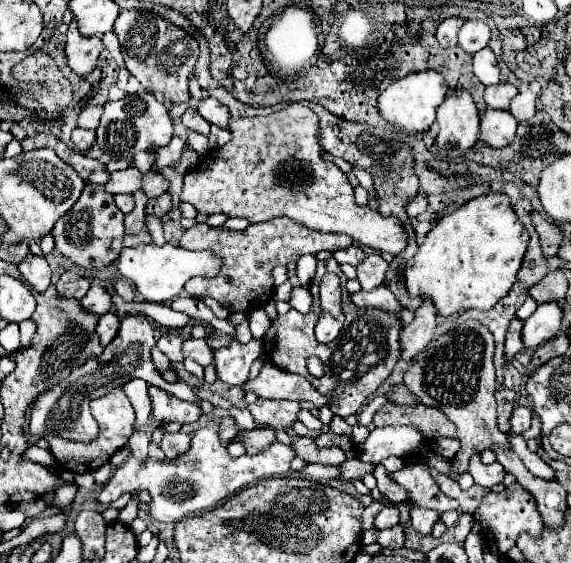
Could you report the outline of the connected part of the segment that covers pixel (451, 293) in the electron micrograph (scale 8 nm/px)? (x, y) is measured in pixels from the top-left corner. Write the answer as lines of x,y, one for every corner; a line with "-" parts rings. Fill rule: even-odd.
492,192
472,198
446,214
426,234
418,252
406,262
406,288
412,296
430,292
442,316
470,308
490,310
516,282
526,246
528,232
506,194

